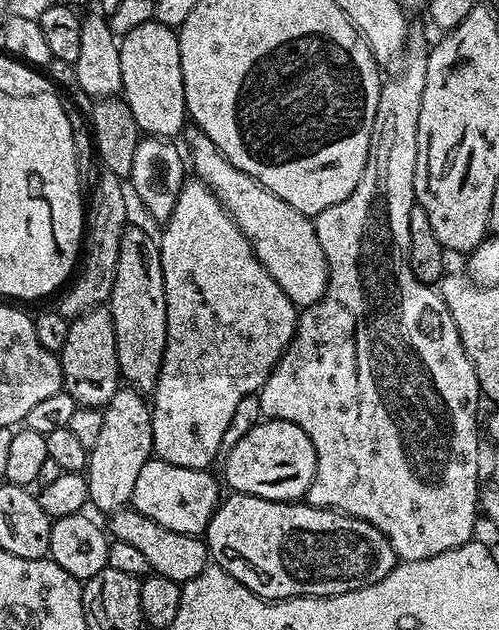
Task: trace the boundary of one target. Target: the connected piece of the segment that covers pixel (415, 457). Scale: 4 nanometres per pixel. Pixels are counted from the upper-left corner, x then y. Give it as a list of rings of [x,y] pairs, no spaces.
[[[411,38],[409,42],[407,42],[404,58],[401,60],[400,66],[397,68],[399,71],[396,72],[391,79],[387,78],[382,84],[380,101],[376,105],[376,121],[372,121],[372,141],[370,142],[370,148],[368,149],[368,161],[364,165],[364,173],[360,177],[356,189],[352,189],[352,193],[344,201],[340,201],[336,205],[324,209],[319,215],[313,216],[316,237],[320,237],[320,249],[324,249],[324,257],[328,261],[328,269],[330,270],[328,285],[326,286],[326,296],[316,305],[305,308],[305,310],[299,314],[298,328],[294,330],[293,341],[287,345],[286,351],[280,357],[278,364],[272,369],[272,373],[268,377],[268,381],[262,386],[261,391],[257,392],[257,397],[260,401],[260,409],[265,418],[283,419],[284,421],[292,421],[292,425],[300,425],[300,429],[304,429],[304,433],[308,433],[308,441],[312,441],[312,449],[316,449],[316,477],[312,477],[312,485],[306,490],[305,502],[309,503],[312,507],[328,507],[332,511],[342,511],[346,515],[351,515],[357,519],[368,521],[373,527],[380,529],[380,533],[384,533],[384,537],[386,537],[392,545],[395,556],[402,561],[420,561],[421,559],[427,559],[428,557],[436,557],[436,553],[444,553],[448,549],[456,549],[460,545],[471,542],[471,540],[475,538],[474,522],[476,522],[477,519],[480,519],[480,482],[478,483],[478,427],[480,431],[480,419],[478,423],[478,399],[480,400],[480,392],[478,389],[476,369],[472,369],[472,361],[468,361],[468,353],[464,353],[464,345],[460,341],[460,333],[456,329],[456,321],[452,321],[449,302],[447,302],[443,296],[441,299],[441,297],[434,292],[435,288],[431,286],[431,284],[420,282],[412,273],[410,262],[408,261],[408,217],[412,213],[414,206],[416,206],[416,200],[414,197],[416,145],[418,144],[418,126],[420,125],[420,101],[424,101],[424,77],[426,76],[427,54],[428,43],[425,43],[424,40]]]

